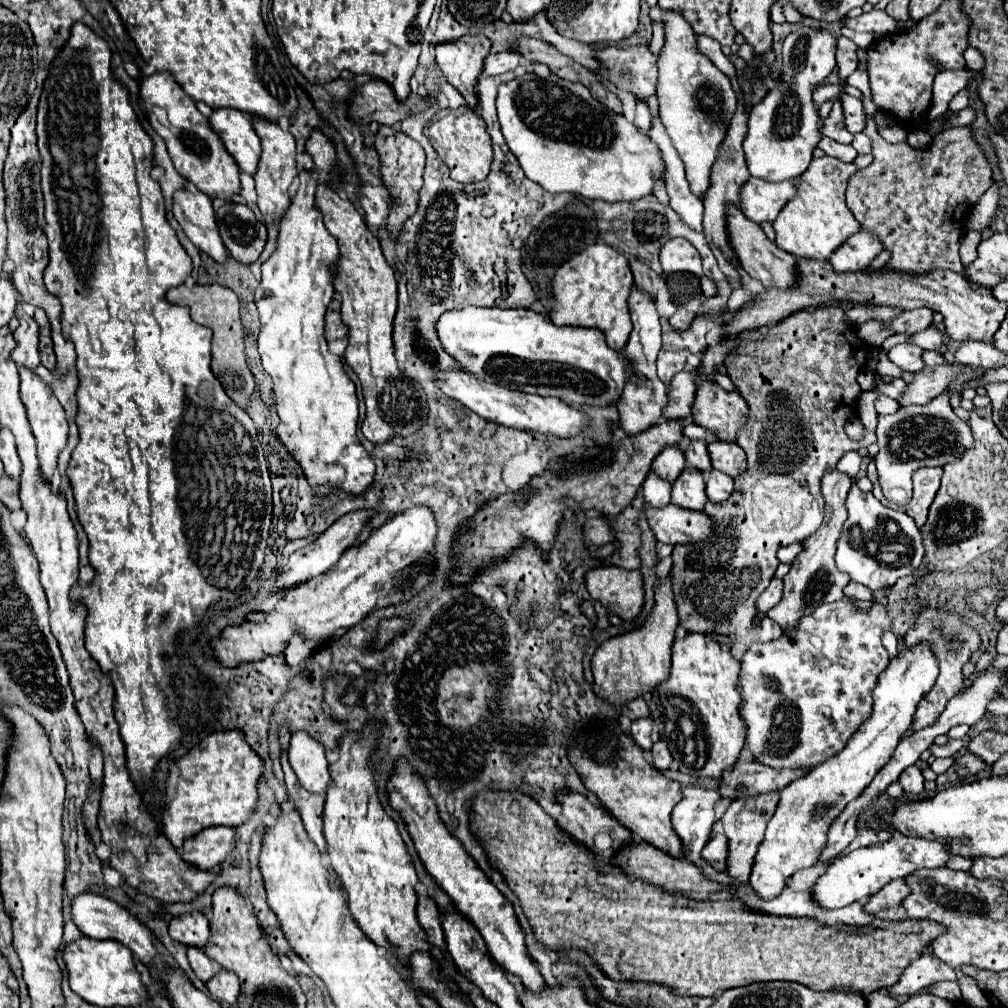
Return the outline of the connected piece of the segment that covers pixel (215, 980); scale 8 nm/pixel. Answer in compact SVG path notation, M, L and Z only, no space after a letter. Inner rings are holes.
M224 968L216 976L212 976L210 982L206 982L208 992L212 996L218 996L218 1000L224 1000L228 1004L234 1004L236 1002L238 992L240 992L238 986L240 986L238 984L238 978L232 972L226 972Z

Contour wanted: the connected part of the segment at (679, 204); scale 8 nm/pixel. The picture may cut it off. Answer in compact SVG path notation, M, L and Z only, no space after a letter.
M660 116L652 120L650 128L650 140L658 146L662 152L662 160L666 164L666 192L670 196L670 206L684 218L684 222L694 228L696 232L702 232L702 200L692 194L686 174L684 174L684 164L676 152L676 148L670 144L670 138L666 136L666 130L662 128Z

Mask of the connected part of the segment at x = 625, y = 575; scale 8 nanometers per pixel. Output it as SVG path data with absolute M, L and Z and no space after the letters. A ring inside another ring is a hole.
M598 566L586 572L586 590L594 600L600 600L604 608L612 614L620 616L622 620L634 620L644 604L644 590L642 590L642 576L638 570L624 570L620 566Z

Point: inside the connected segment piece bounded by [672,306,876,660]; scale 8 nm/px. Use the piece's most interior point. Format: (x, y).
(800, 383)

